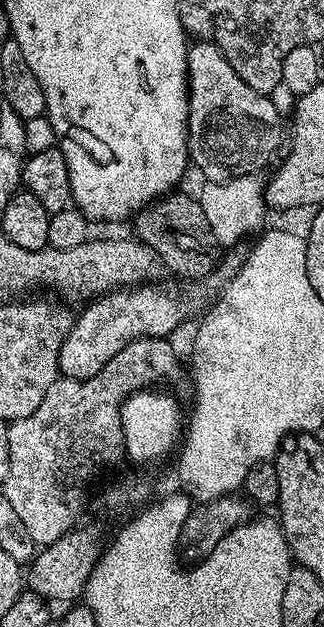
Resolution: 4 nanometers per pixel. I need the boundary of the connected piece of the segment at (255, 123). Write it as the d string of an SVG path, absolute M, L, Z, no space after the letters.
M197 41L189 48L189 157L209 181L222 177L252 175L269 163L281 143L281 115L268 94L251 89L231 69L223 53L213 43Z

